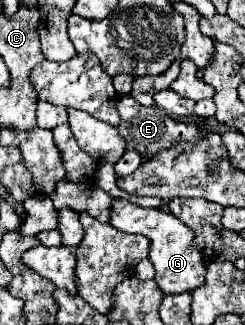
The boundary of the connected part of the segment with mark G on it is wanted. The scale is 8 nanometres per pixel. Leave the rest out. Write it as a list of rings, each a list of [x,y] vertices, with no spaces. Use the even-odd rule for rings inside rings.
[[[115,198],[111,206],[111,218],[109,224],[113,224],[117,230],[127,234],[143,234],[149,238],[149,260],[155,266],[155,282],[165,294],[179,294],[179,292],[191,292],[197,286],[205,284],[205,258],[197,250],[193,242],[193,230],[185,226],[179,218],[175,218],[171,212],[155,210],[155,208],[141,208],[125,198]]]

